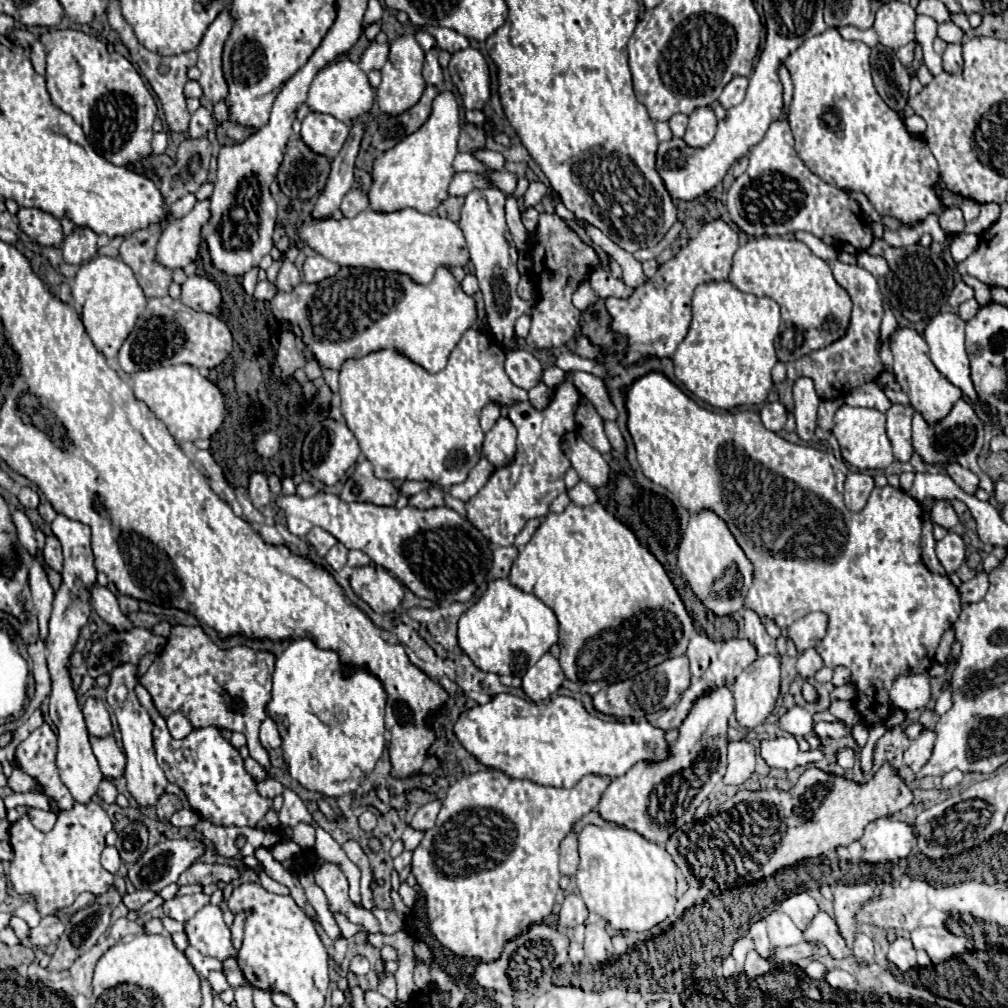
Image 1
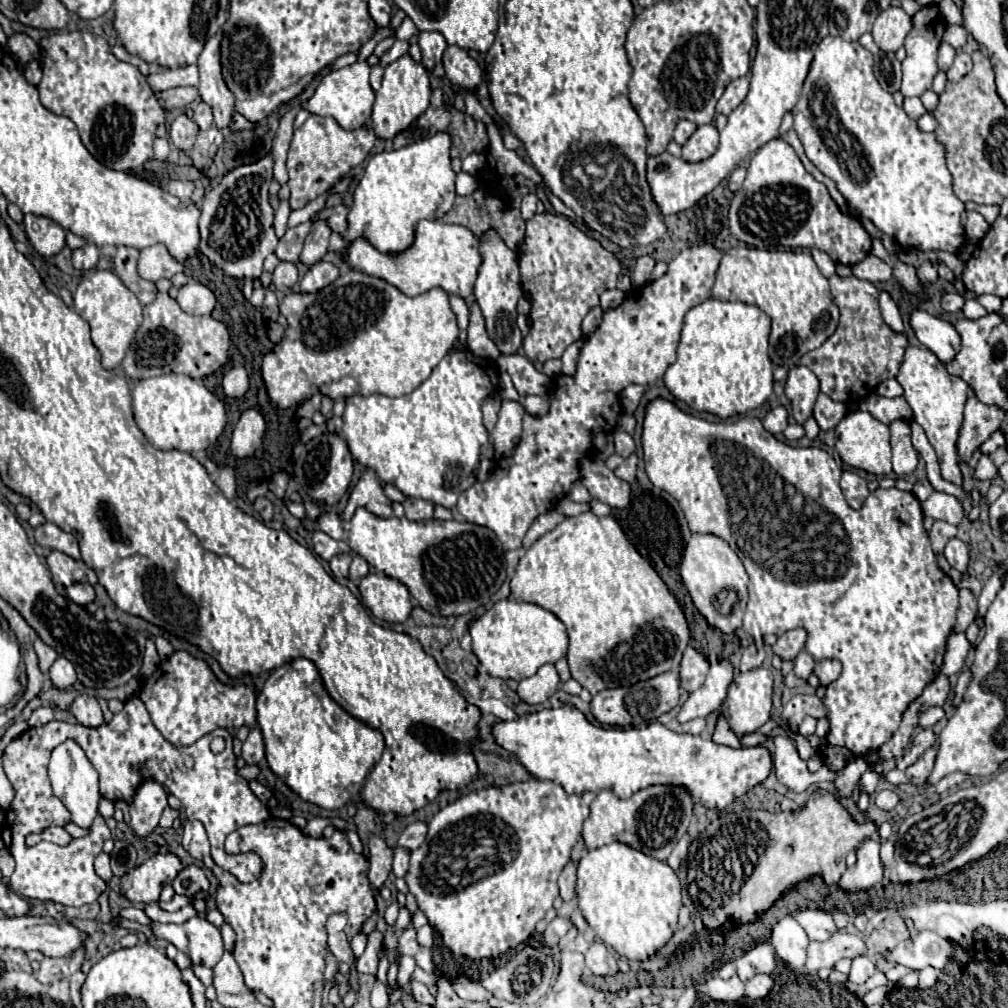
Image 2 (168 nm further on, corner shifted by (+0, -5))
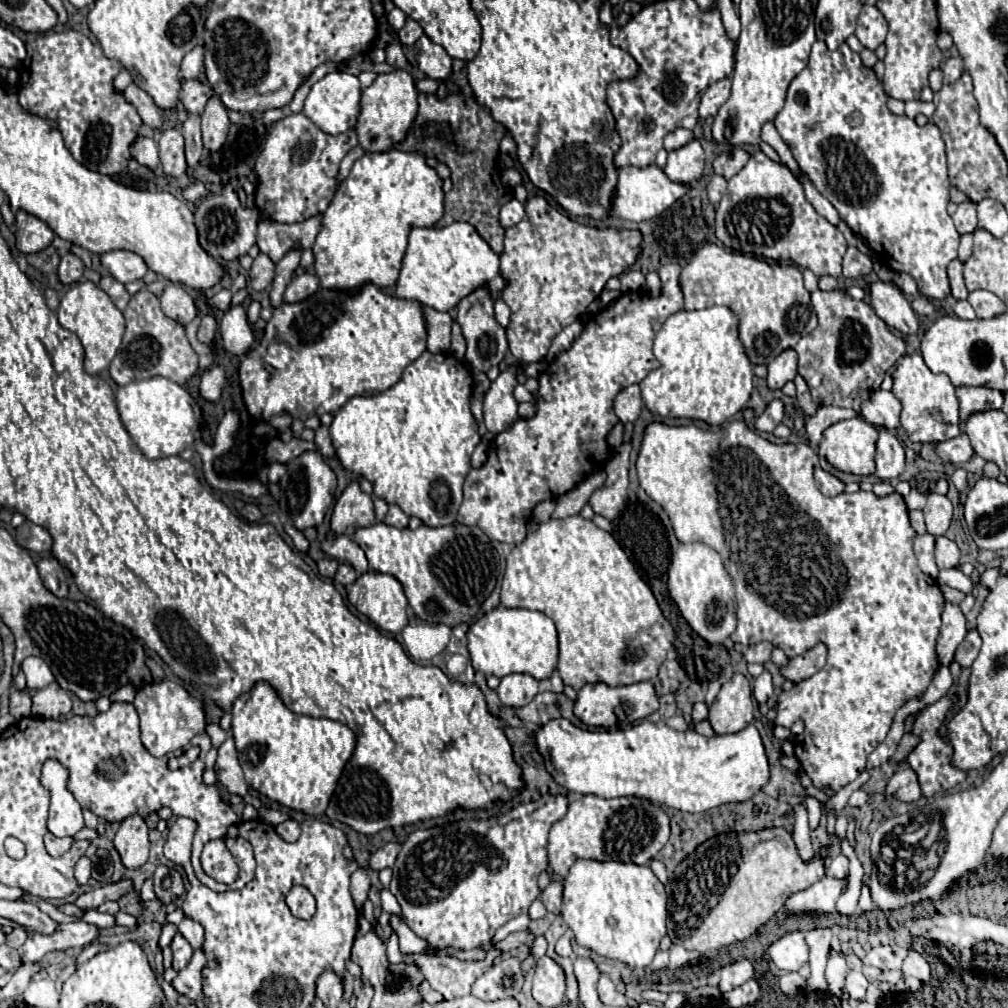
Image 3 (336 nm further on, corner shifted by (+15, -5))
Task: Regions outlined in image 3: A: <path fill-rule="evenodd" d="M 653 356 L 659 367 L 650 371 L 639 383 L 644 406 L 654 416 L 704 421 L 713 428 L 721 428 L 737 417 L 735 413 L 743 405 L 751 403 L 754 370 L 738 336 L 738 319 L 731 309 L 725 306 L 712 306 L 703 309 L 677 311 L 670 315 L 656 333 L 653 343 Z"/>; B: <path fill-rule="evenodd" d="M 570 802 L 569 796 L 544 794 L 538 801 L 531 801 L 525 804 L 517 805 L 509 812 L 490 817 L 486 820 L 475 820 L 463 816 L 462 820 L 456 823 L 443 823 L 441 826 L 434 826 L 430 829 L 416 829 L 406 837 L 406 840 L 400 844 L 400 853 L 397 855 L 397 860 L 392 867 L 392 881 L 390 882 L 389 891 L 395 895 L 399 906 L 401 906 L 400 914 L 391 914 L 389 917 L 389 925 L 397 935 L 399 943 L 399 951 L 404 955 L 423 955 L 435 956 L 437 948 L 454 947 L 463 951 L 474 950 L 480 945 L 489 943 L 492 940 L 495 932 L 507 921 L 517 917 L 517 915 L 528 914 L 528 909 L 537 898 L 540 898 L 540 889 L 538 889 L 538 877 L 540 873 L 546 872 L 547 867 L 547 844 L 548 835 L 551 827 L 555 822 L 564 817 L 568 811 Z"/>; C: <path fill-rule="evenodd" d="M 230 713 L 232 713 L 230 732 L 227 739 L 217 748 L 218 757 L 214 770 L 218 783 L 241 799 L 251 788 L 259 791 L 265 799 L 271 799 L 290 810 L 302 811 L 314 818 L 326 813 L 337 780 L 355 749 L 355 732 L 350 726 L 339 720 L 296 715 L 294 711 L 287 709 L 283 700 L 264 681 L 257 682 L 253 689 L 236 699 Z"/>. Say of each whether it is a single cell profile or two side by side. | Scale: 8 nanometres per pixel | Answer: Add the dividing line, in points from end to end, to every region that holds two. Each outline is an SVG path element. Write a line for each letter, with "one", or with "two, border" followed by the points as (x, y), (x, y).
A: one
B: two, border (400, 914), (413, 931), (436, 948)
C: two, border (229, 732), (234, 741), (237, 760), (240, 764), (243, 778), (250, 787)

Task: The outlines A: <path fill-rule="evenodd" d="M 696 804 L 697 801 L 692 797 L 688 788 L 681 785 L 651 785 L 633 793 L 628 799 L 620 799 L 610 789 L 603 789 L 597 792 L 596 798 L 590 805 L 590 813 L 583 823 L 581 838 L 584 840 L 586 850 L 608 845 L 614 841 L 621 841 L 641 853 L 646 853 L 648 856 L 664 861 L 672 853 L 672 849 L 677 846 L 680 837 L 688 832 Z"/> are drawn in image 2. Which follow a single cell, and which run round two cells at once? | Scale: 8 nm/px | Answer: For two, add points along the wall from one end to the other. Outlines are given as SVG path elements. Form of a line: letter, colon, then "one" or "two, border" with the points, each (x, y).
A: one

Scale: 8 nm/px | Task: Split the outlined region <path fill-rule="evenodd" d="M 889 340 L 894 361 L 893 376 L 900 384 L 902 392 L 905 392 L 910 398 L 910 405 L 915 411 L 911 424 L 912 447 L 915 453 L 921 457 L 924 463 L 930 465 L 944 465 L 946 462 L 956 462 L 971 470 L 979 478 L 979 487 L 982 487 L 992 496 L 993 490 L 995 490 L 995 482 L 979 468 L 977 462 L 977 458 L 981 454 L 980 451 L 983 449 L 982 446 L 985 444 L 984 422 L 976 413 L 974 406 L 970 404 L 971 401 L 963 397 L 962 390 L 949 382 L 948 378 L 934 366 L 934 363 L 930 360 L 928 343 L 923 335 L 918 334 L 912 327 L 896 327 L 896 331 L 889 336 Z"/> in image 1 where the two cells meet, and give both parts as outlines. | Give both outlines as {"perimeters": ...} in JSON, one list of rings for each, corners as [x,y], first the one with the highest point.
{"perimeters":[[[[896,327],[896,331],[889,336],[889,340],[894,361],[893,376],[895,380],[900,384],[902,392],[905,392],[910,398],[909,402],[914,411],[919,412],[922,418],[926,420],[926,423],[930,425],[937,424],[940,420],[946,418],[948,413],[952,411],[954,404],[963,398],[962,390],[949,382],[948,378],[934,366],[934,363],[930,360],[928,343],[923,335],[918,334],[912,327]]],[[[966,397],[961,398],[954,404],[952,411],[946,418],[940,420],[937,424],[930,425],[922,418],[919,412],[914,413],[912,419],[912,447],[924,463],[944,465],[946,462],[956,462],[974,472],[979,478],[979,487],[993,495],[995,482],[979,468],[977,458],[981,454],[984,443],[984,422],[976,413],[974,406],[970,404]]]]}

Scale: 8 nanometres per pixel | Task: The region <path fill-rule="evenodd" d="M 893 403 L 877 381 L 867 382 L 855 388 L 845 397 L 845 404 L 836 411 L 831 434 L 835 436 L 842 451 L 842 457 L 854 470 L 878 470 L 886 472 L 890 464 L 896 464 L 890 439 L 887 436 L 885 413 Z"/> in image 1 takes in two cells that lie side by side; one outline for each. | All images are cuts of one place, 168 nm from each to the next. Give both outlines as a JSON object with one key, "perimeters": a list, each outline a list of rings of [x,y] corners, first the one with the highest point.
{"perimeters":[[[[877,381],[867,382],[864,386],[849,392],[845,397],[845,403],[853,407],[873,408],[882,413],[886,413],[893,406]]],[[[841,406],[834,416],[831,434],[835,436],[842,451],[842,457],[854,470],[878,470],[886,472],[890,464],[896,464],[890,439],[887,436],[885,413],[873,408]]]]}

